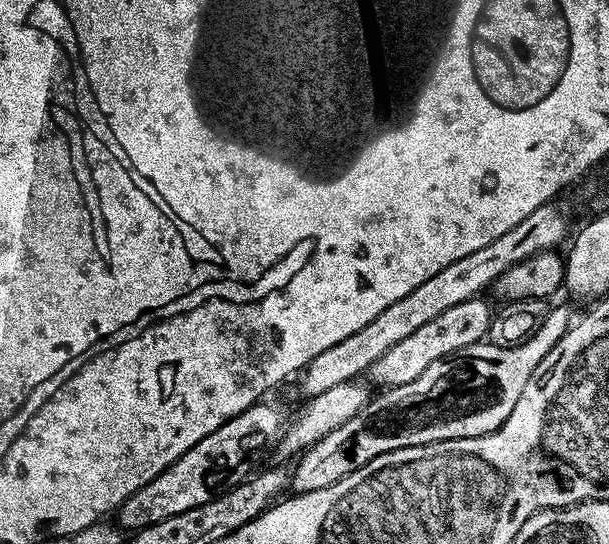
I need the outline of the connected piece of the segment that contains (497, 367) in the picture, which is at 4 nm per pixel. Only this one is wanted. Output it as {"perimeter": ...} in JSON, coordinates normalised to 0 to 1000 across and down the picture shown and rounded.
{"perimeter":[[[908,563],[897,577],[892,599],[885,599],[885,607],[878,607],[878,614],[872,614],[872,621],[859,629],[859,636],[821,640],[801,629],[770,634],[727,656],[726,662],[709,665],[708,673],[703,673],[701,680],[678,702],[621,719],[575,774],[545,790],[527,811],[517,813],[493,835],[486,847],[488,862],[483,858],[478,868],[479,903],[489,906],[530,901],[570,871],[589,864],[631,831],[695,820],[708,813],[780,805],[814,794],[826,783],[826,776],[833,776],[839,754],[846,754],[846,739],[852,739],[852,724],[859,724],[865,695],[878,688],[878,673],[885,673],[885,665],[898,658],[898,651],[936,601],[933,570]]]}

